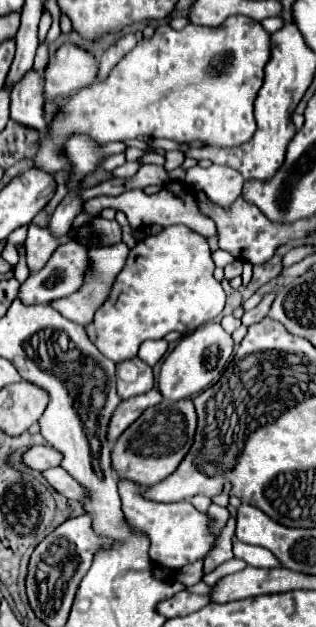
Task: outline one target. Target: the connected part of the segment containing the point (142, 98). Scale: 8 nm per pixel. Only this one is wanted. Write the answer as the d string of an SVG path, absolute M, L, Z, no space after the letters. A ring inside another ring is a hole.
M231 16L229 24L207 28L187 24L183 30L173 30L169 24L155 28L153 38L139 42L103 82L93 82L65 102L63 114L49 126L49 134L37 144L35 166L47 172L65 170L65 158L59 148L65 138L77 132L89 134L99 144L127 138L169 138L177 142L205 142L209 146L237 146L249 142L255 132L253 102L263 84L265 64L269 62L271 34L261 22L247 16Z

